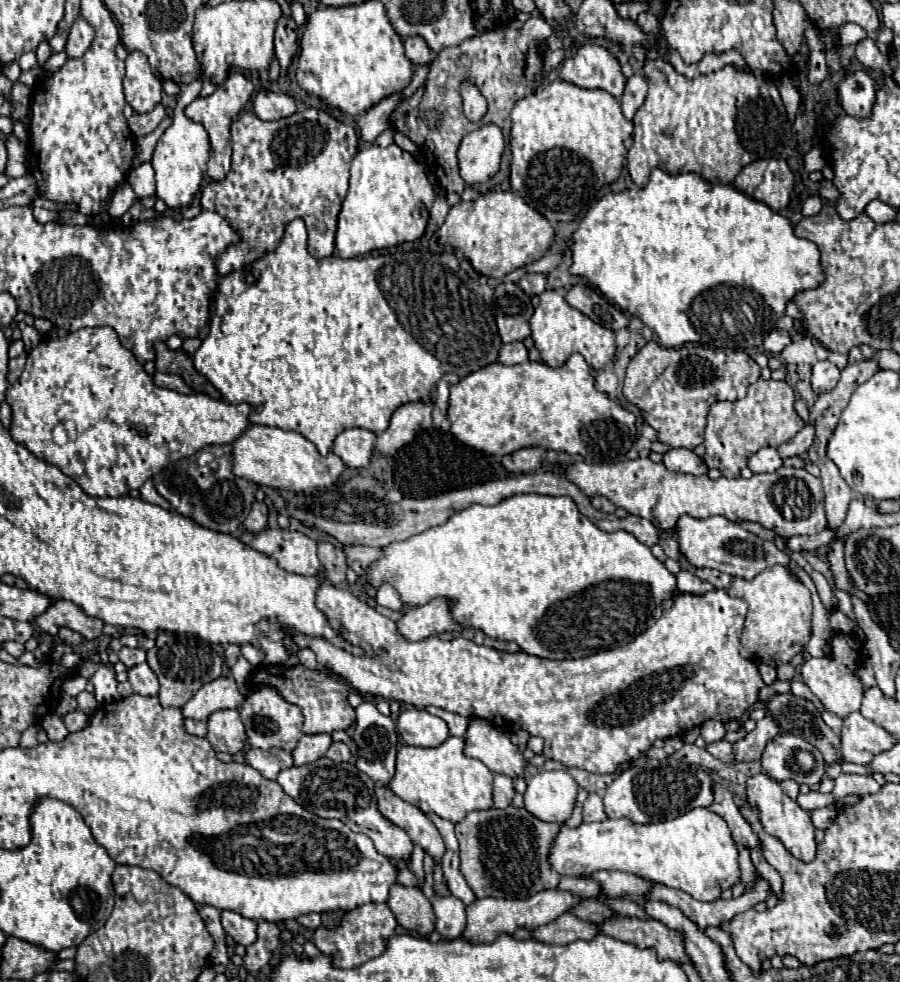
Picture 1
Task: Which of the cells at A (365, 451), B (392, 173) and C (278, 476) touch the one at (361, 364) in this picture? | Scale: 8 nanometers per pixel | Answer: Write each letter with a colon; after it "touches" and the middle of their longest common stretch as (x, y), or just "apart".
A: touches (351, 427)
B: touches (360, 255)
C: touches (294, 431)

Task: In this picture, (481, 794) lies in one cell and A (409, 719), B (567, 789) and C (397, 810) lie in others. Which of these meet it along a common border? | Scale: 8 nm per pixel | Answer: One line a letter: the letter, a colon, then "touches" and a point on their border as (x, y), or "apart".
A: touches (424, 746)
B: apart
C: touches (404, 800)

